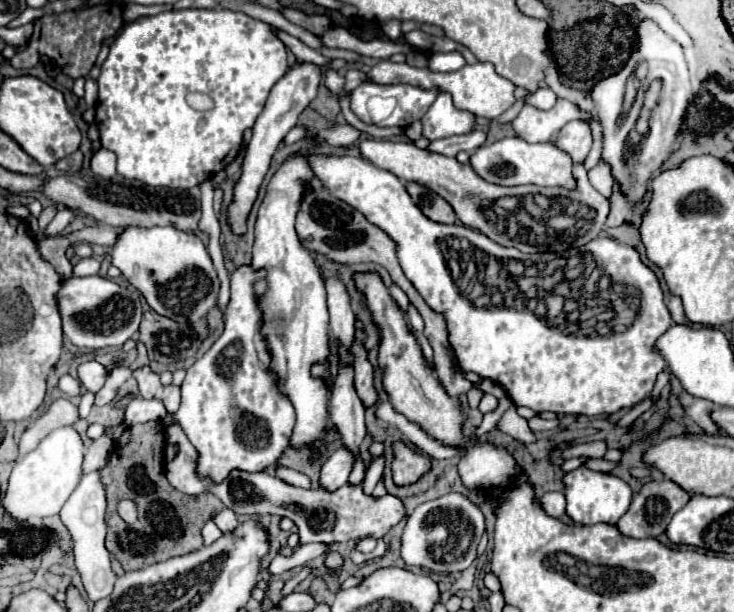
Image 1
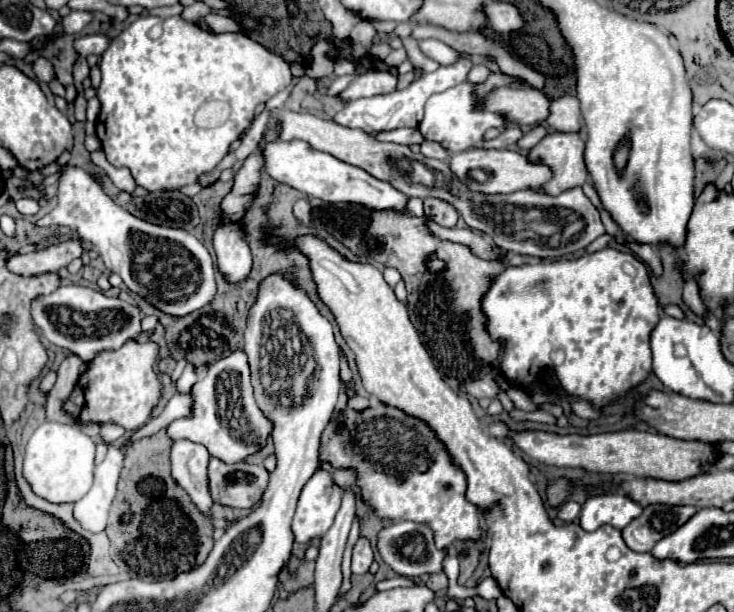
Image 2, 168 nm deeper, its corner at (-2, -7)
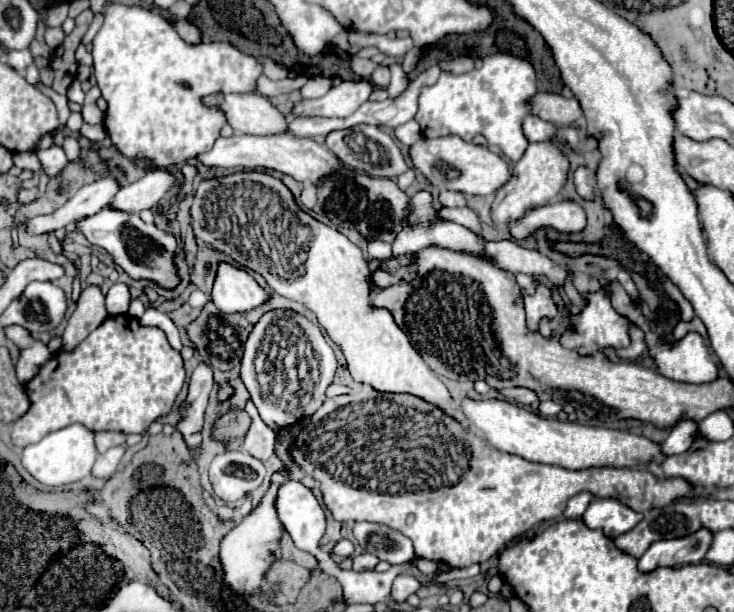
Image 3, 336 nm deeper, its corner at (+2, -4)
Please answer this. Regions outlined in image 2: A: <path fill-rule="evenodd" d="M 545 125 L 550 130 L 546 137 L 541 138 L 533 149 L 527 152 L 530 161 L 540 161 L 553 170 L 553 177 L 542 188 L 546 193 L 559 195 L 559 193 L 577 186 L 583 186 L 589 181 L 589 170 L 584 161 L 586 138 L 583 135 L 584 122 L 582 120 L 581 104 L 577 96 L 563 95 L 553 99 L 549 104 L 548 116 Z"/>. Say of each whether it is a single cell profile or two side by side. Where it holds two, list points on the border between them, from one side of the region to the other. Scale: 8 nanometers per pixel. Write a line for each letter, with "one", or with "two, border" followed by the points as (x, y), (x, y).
A: two, border (550, 132), (559, 130), (579, 131), (582, 133)

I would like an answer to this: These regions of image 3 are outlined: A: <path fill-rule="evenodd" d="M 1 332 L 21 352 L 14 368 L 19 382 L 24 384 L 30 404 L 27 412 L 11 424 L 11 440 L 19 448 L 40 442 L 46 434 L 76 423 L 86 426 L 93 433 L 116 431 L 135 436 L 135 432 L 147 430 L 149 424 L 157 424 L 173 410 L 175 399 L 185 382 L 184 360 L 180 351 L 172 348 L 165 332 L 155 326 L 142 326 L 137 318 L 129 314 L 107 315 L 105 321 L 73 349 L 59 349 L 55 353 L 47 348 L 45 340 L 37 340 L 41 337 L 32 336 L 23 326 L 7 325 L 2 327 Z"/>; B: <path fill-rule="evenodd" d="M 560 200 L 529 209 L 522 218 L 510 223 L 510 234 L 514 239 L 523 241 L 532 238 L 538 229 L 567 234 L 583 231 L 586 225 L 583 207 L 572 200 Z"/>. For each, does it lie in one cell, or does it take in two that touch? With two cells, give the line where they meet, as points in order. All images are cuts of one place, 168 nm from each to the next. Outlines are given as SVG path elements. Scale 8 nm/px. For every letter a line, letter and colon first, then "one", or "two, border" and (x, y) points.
A: two, border (54, 353), (38, 369), (24, 385)
B: one

